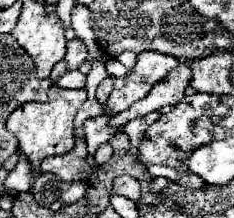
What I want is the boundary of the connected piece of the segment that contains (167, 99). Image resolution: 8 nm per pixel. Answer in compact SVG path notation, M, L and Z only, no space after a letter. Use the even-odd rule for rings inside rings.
M182 61L174 69L174 73L170 73L164 81L156 83L152 87L152 91L140 103L136 103L132 109L126 109L124 113L118 113L116 117L112 117L110 125L114 125L114 127L126 125L128 121L144 117L144 115L148 115L152 111L158 111L162 107L178 105L184 99L185 89L189 86L191 77L192 71L190 65L186 61Z

